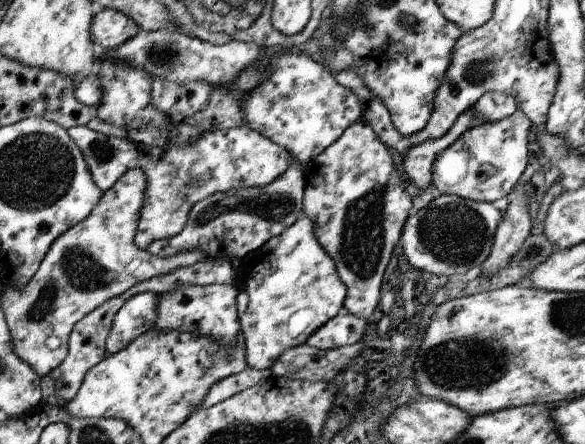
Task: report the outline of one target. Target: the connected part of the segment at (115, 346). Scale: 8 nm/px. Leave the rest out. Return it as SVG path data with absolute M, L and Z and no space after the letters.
M153 293L131 296L113 316L104 341L107 355L120 352L143 332L154 327L158 319L158 297Z

